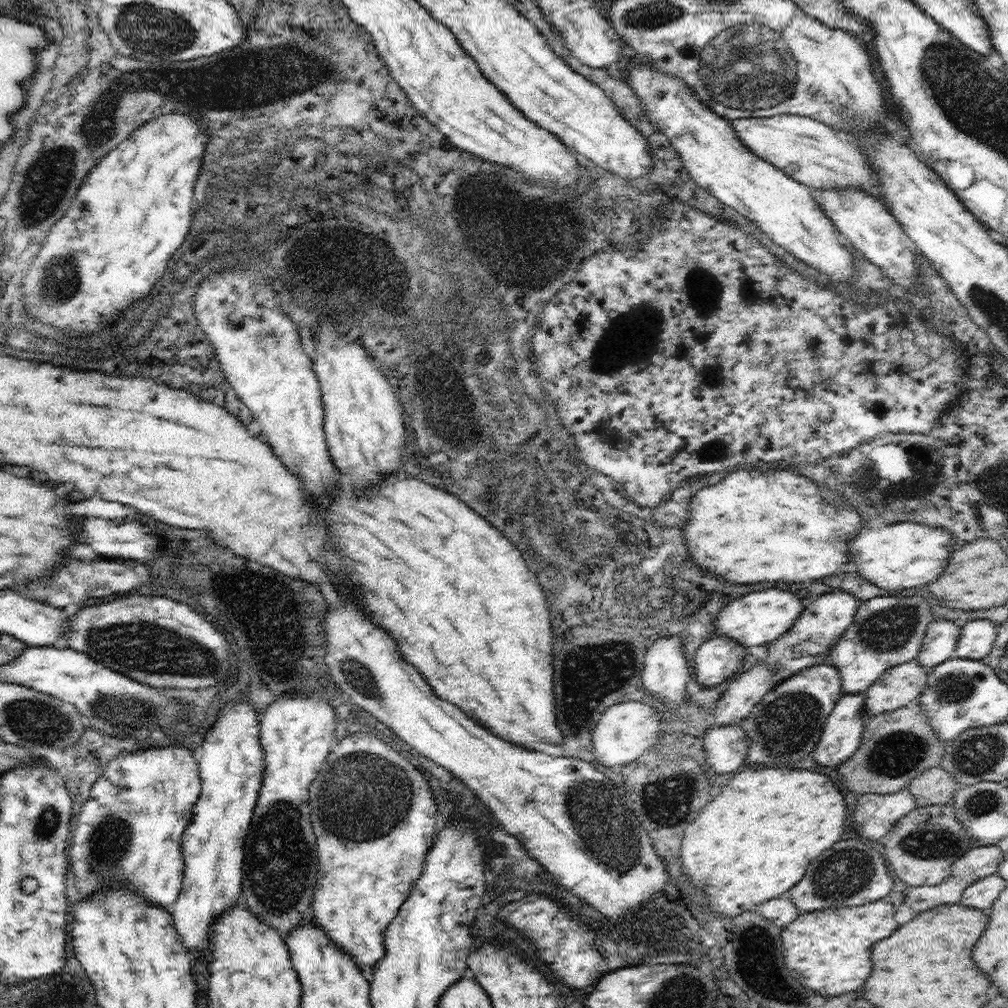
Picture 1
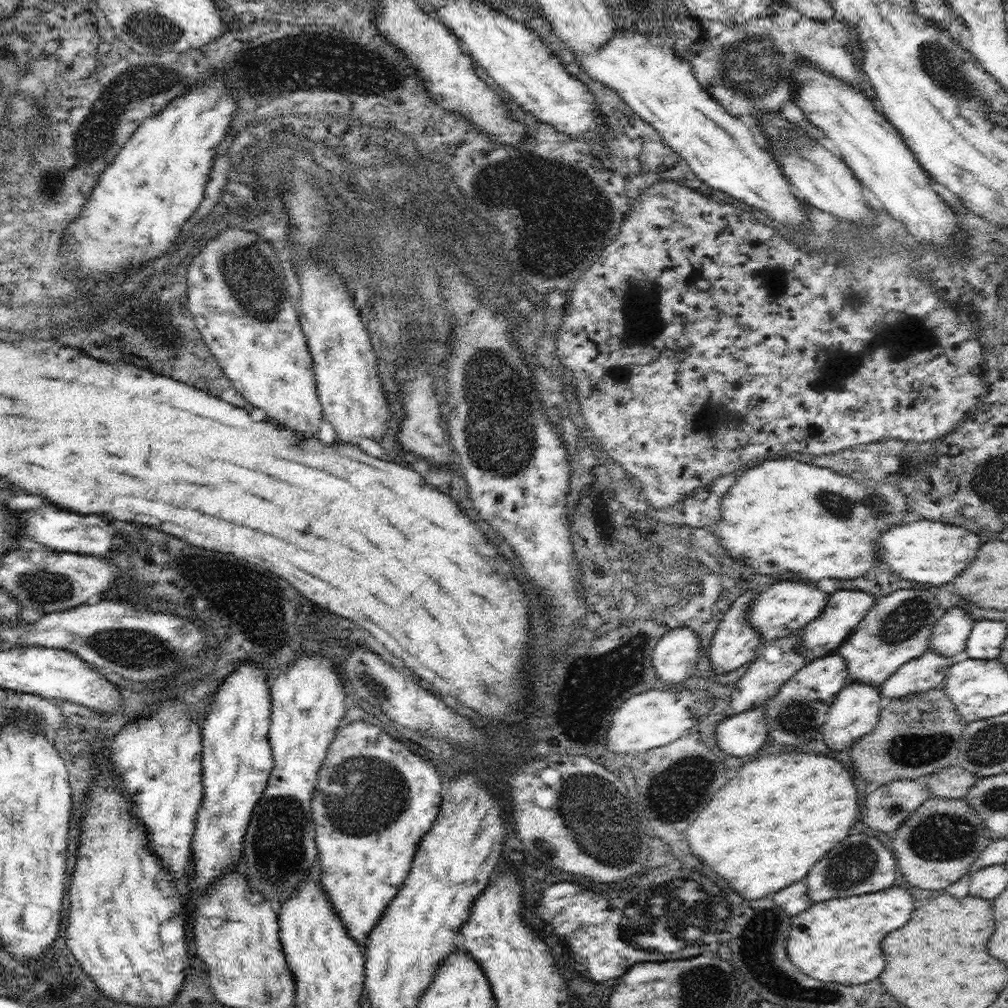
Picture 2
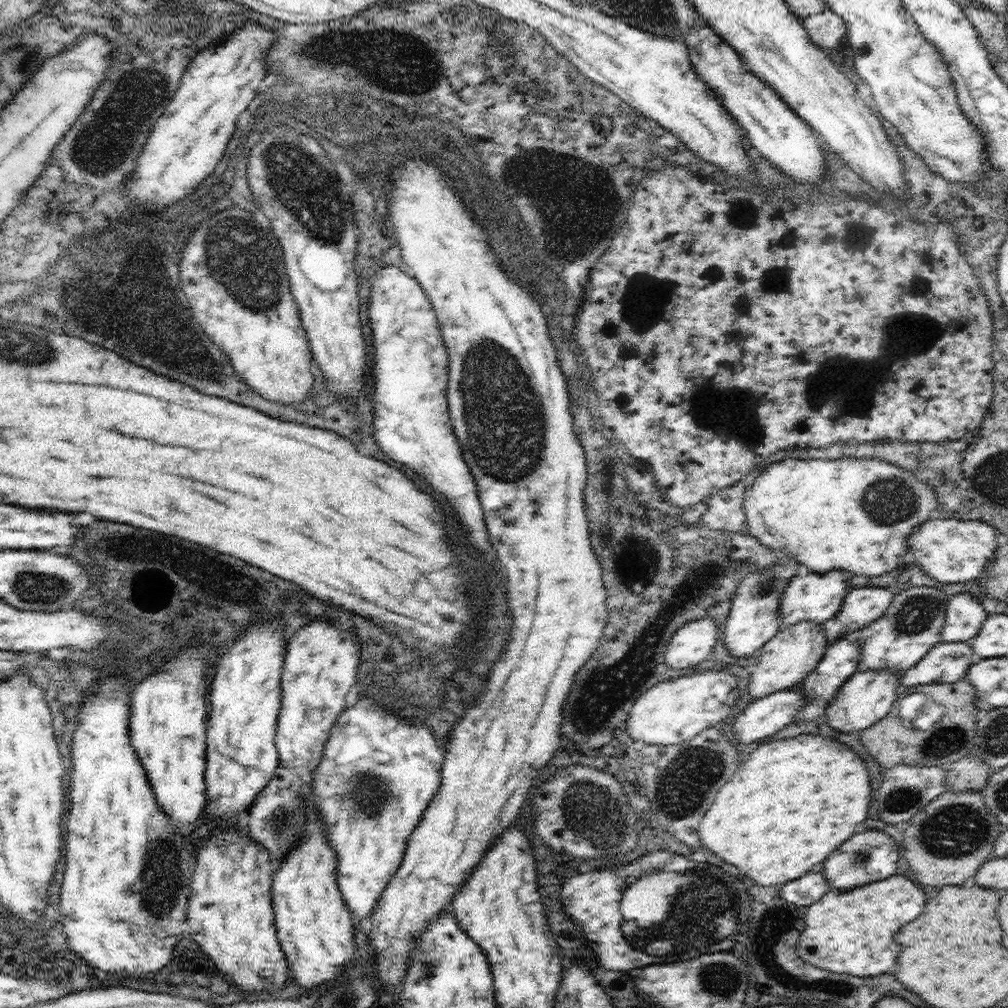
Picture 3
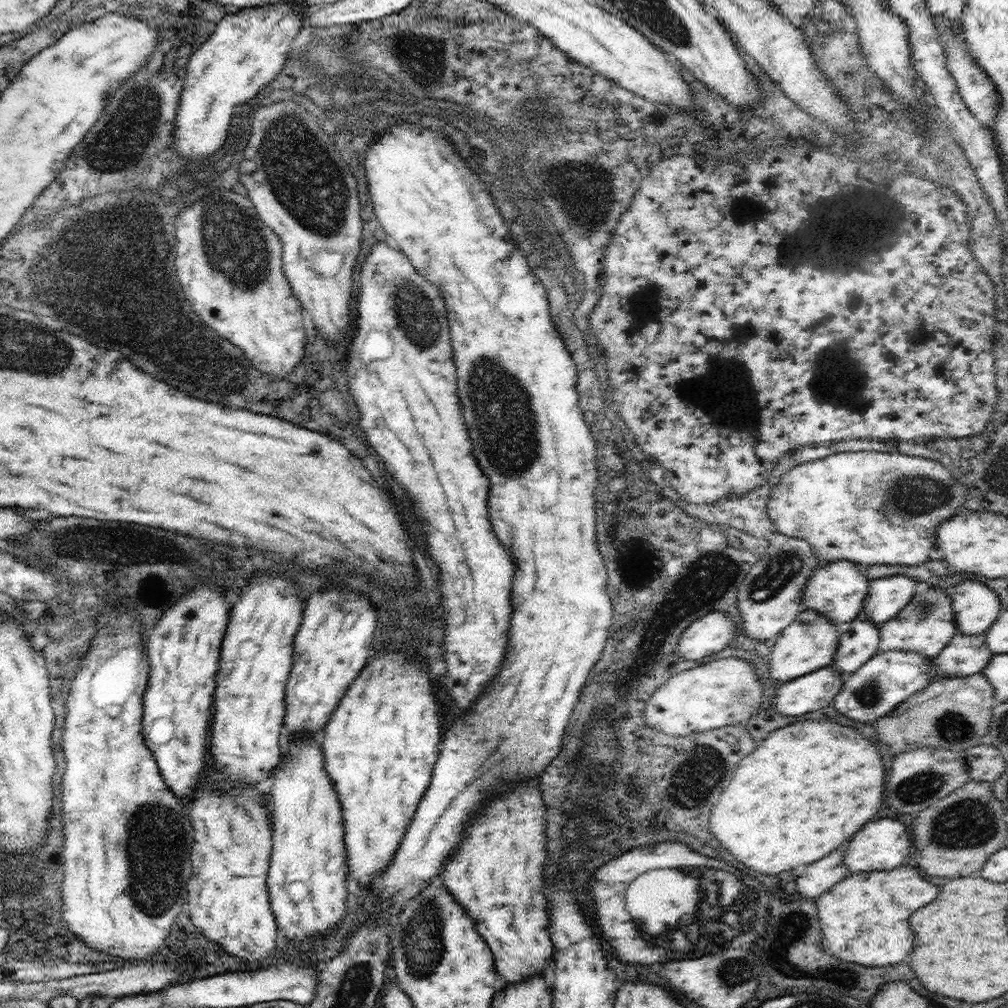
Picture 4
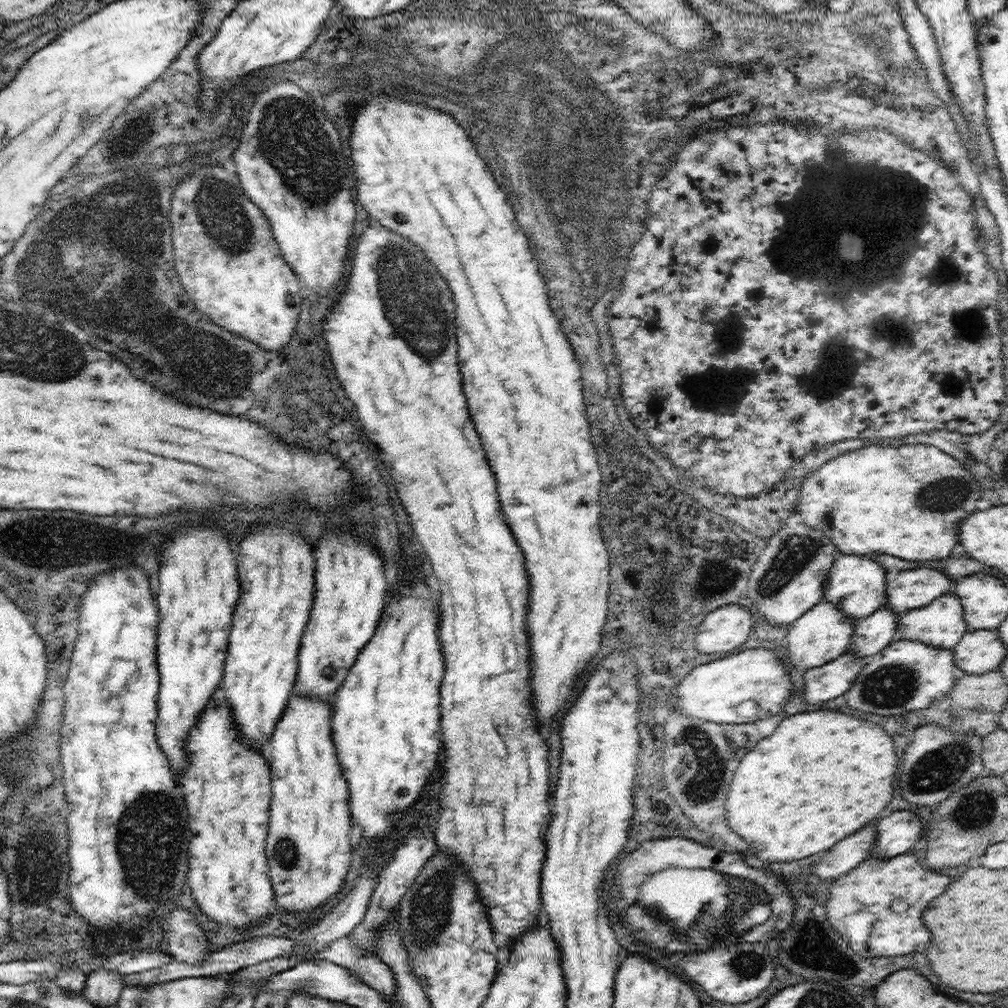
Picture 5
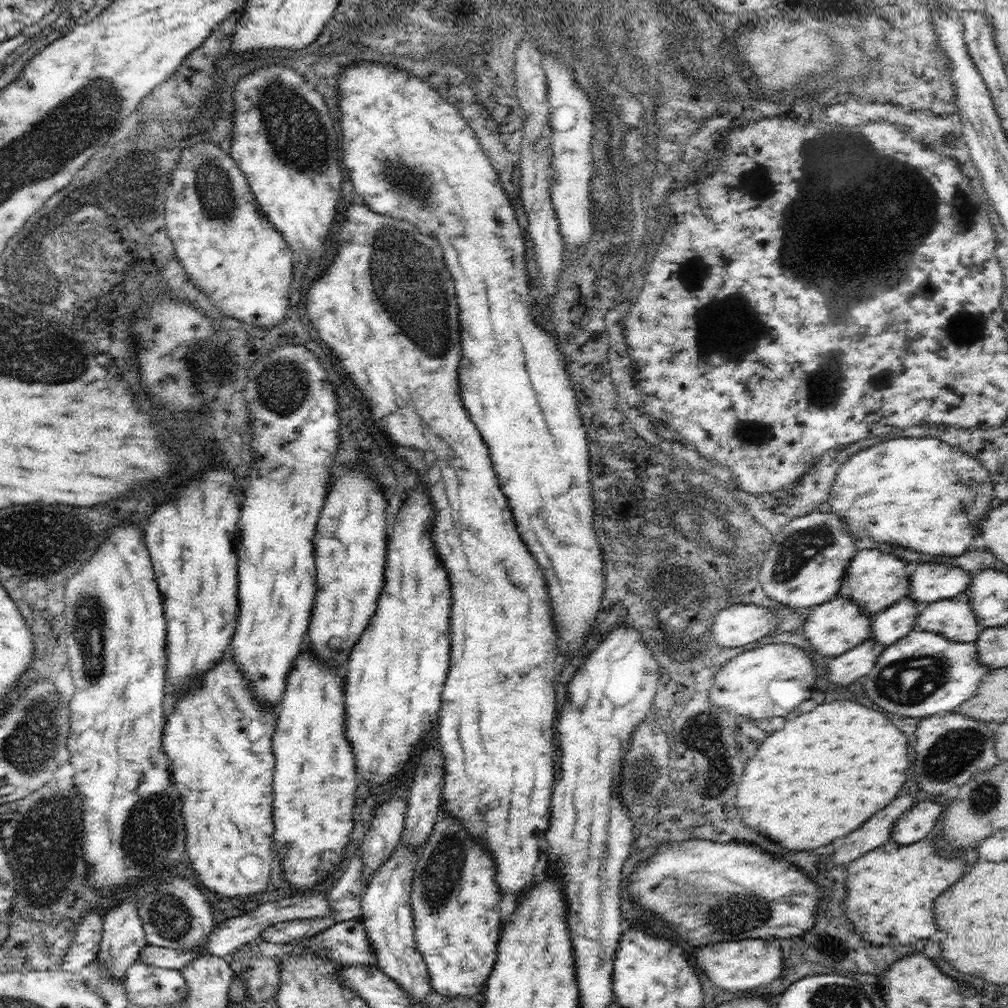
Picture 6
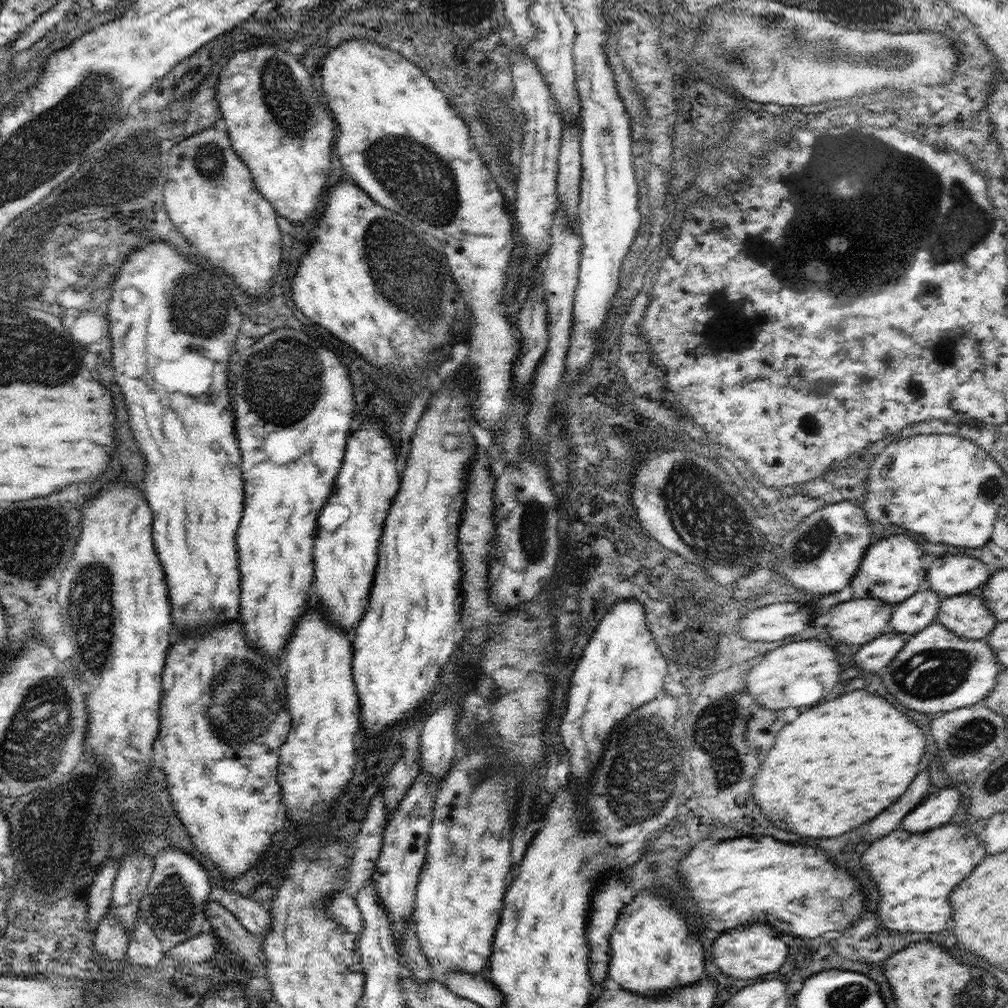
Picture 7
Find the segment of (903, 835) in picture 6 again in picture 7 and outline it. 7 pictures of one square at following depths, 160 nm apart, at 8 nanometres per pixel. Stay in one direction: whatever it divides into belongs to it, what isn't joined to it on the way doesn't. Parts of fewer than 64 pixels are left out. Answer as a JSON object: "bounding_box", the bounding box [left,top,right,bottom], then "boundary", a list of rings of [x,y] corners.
{"bounding_box":[904,783,962,832],"boundary":[[[938,783],[938,792],[928,796],[916,810],[904,818],[908,832],[926,832],[946,824],[959,808],[962,795],[954,787]]]}

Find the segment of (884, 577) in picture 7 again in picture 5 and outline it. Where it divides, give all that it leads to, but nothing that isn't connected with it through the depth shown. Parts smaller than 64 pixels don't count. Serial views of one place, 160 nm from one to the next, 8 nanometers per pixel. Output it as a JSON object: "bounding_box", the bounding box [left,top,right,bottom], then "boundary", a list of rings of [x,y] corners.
{"bounding_box":[823,553,889,618],"boundary":[[[836,553],[834,566],[828,573],[823,588],[823,599],[830,601],[836,608],[843,610],[852,618],[870,616],[887,604],[887,580],[889,573],[870,556]]]}

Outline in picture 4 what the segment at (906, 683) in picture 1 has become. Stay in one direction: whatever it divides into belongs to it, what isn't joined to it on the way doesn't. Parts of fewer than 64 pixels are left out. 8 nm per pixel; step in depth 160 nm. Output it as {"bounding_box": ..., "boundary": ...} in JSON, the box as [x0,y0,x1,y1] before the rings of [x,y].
{"bounding_box":[931,632,992,677],"boundary":[[[957,632],[931,659],[932,672],[943,677],[974,675],[983,670],[992,655],[985,633],[970,636]]]}

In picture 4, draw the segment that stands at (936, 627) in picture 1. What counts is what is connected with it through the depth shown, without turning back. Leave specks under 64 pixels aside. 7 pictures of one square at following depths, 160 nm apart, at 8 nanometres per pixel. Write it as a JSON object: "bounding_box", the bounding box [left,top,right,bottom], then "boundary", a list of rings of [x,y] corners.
{"bounding_box":[951,580,1004,636],"boundary":[[[976,580],[958,584],[951,599],[957,632],[970,636],[986,633],[1004,608],[998,594]]]}

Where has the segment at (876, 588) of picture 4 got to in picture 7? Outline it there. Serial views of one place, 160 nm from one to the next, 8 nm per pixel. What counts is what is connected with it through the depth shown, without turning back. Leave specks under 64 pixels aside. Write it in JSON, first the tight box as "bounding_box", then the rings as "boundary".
{"bounding_box":[925,554,992,598],"boundary":[[[951,554],[929,559],[927,570],[925,585],[942,598],[977,592],[992,574],[977,558]]]}

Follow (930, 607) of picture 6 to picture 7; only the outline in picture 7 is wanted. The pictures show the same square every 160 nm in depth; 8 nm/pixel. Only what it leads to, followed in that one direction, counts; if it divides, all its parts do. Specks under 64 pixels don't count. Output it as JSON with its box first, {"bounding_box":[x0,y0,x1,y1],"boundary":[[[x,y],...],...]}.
{"bounding_box":[935,591,997,640],"boundary":[[[977,591],[942,598],[935,622],[943,624],[958,636],[980,640],[989,636],[997,620],[993,611],[987,607],[986,601],[981,597],[981,593]]]}

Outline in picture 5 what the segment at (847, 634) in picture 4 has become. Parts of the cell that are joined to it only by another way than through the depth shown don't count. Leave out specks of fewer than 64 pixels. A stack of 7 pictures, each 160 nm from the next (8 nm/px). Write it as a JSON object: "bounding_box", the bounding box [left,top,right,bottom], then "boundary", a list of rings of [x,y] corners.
{"bounding_box":[847,606,898,663],"boundary":[[[886,606],[870,616],[856,619],[847,652],[863,658],[863,661],[868,663],[872,656],[882,652],[890,644],[897,632],[898,619],[894,611]]]}

